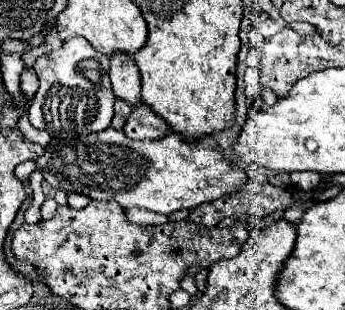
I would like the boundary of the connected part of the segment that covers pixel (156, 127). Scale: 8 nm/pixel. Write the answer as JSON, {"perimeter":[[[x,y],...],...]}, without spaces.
{"perimeter":[[[144,102],[132,110],[124,126],[124,134],[134,140],[160,140],[168,132],[170,130],[164,126],[164,120],[160,120],[160,116],[156,116]]]}

